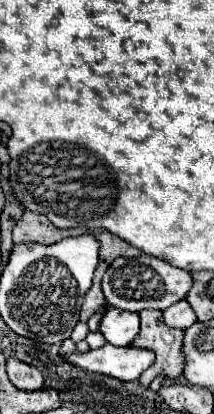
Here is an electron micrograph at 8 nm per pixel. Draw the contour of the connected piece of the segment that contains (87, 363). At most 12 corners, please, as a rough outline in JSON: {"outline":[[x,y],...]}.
{"outline":[[72,339],[60,357],[84,371],[134,381],[152,351],[112,347],[80,353]]}

